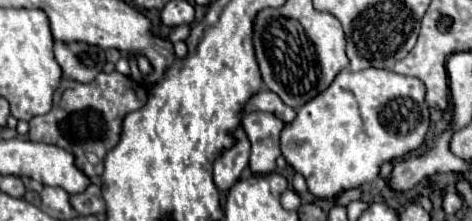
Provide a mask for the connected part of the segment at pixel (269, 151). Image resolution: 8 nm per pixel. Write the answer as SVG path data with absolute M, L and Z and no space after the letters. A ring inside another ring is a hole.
M249 112L243 118L243 130L251 142L249 166L255 174L271 174L275 160L281 156L281 130L283 122L269 112Z

